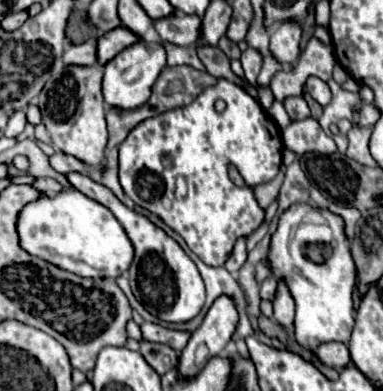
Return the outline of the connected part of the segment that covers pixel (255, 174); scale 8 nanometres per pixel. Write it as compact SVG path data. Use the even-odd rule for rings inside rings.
M220 79L190 105L138 123L122 141L118 161L124 193L182 235L190 251L206 265L222 267L236 239L248 239L264 221L266 213L254 197L254 187L270 181L280 171L282 135L254 97L240 85ZM216 99L226 101L226 111L214 111ZM228 163L238 167L246 181L244 187L232 183Z

